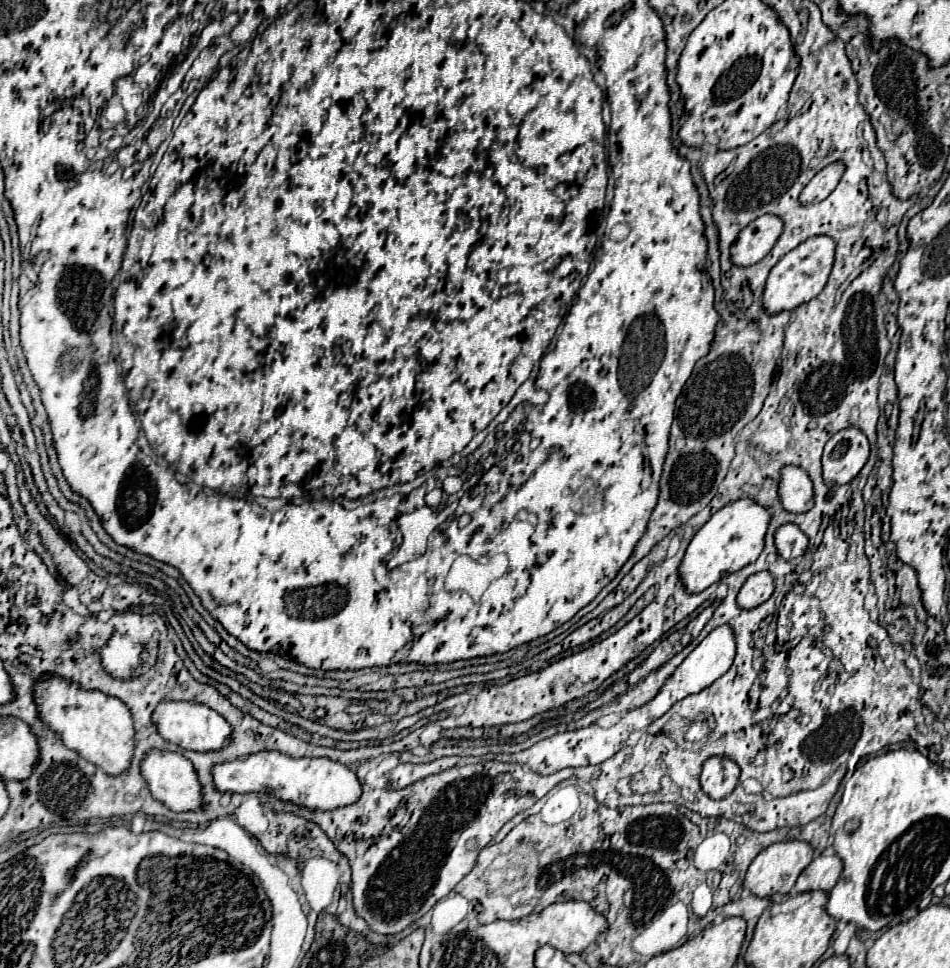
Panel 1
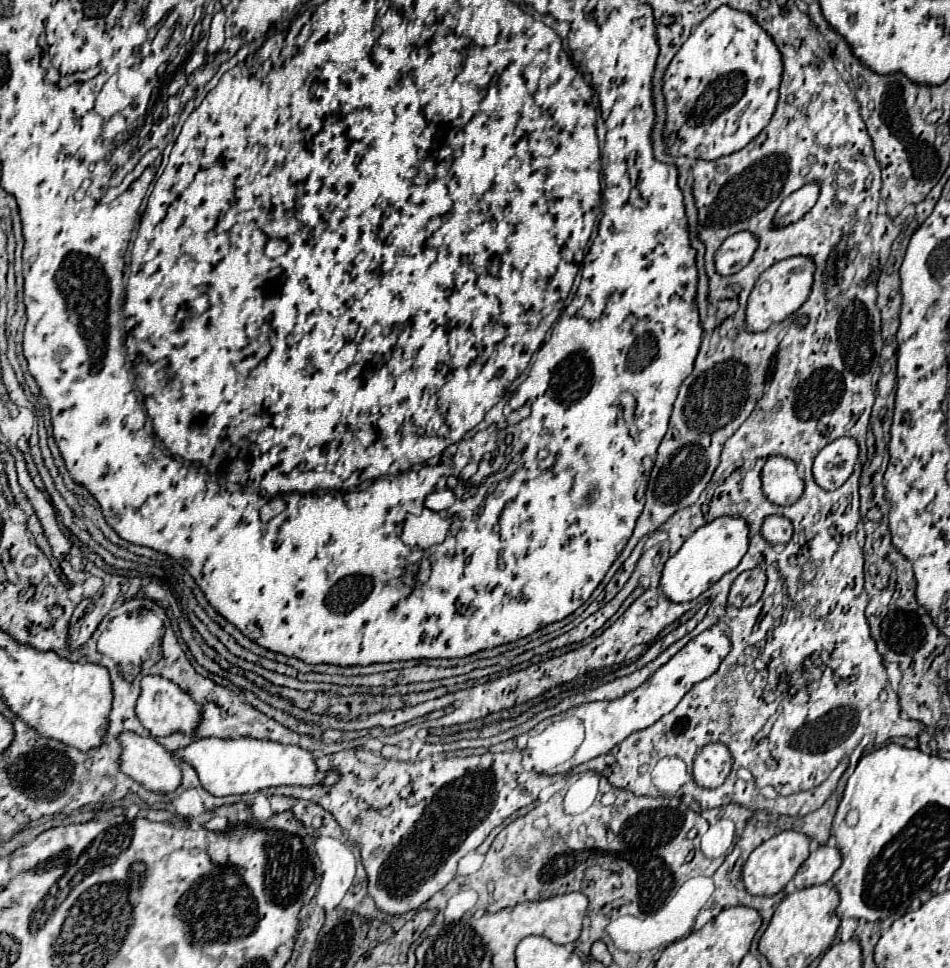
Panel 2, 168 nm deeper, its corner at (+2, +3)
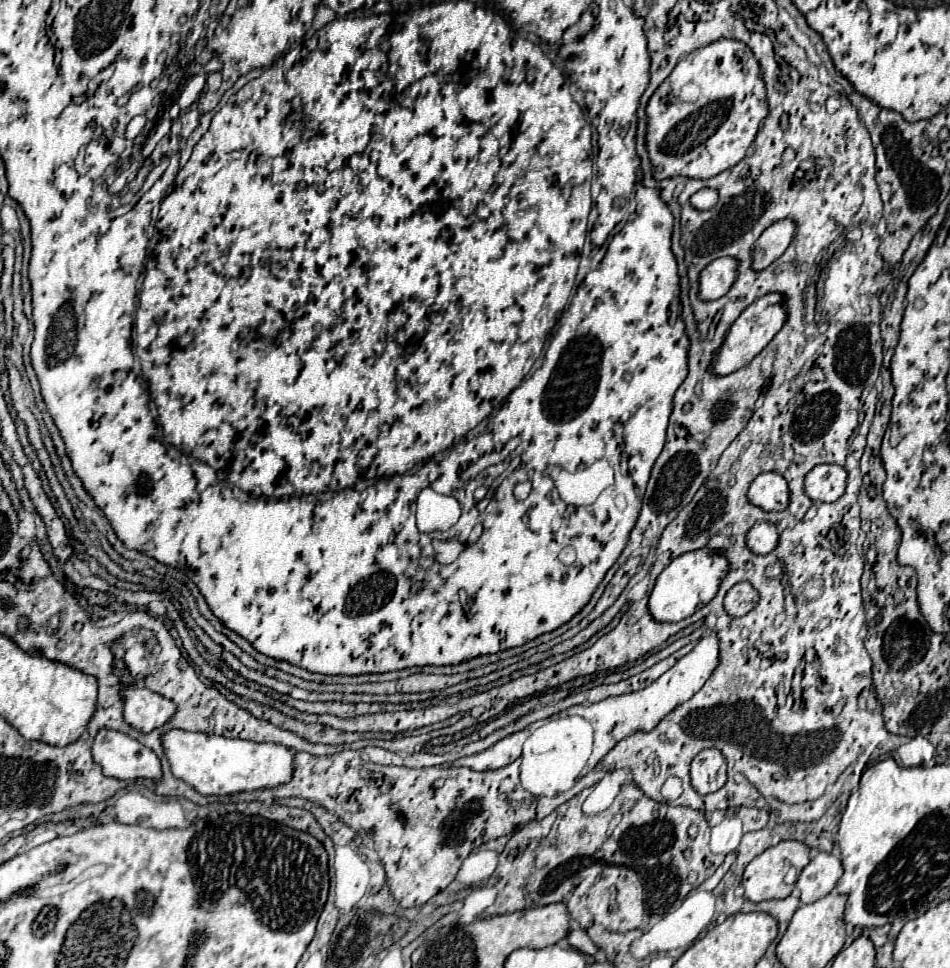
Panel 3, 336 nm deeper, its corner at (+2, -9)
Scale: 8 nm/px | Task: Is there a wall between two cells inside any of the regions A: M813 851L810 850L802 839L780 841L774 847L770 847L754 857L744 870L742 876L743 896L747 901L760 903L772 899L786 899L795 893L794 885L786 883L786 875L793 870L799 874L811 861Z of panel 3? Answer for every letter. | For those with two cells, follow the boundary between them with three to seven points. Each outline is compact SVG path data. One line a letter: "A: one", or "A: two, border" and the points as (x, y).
A: one

